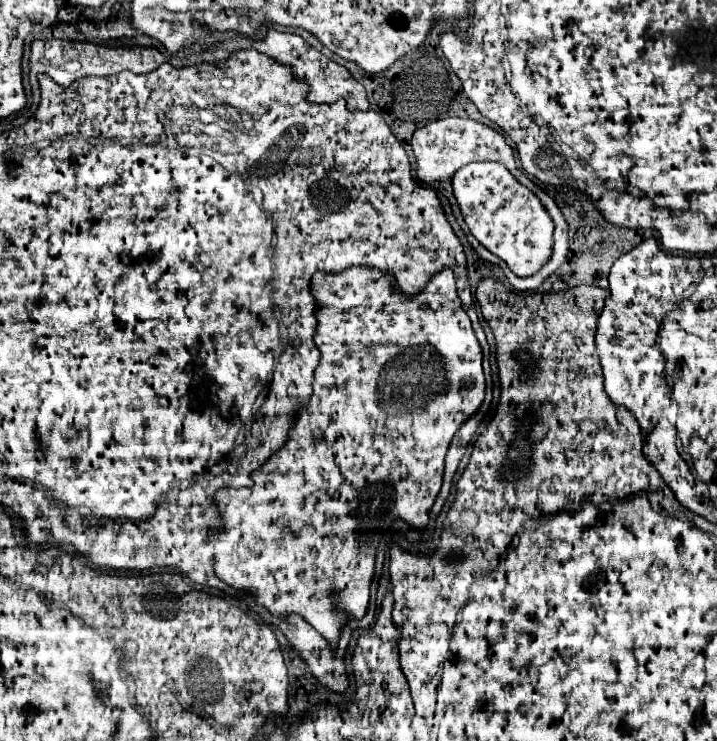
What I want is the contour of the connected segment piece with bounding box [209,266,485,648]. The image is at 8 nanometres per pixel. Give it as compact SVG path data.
M353 266L345 272L315 272L311 280L311 292L317 300L317 332L315 344L321 352L319 366L315 368L315 384L311 400L299 408L297 420L289 430L289 436L279 452L275 452L259 470L253 474L251 488L221 488L213 494L213 506L221 516L221 528L217 532L209 532L209 546L213 548L215 556L215 574L219 580L229 584L235 590L247 592L255 598L259 606L265 606L273 616L285 620L291 614L299 614L305 622L309 622L329 644L331 648L337 646L339 636L347 622L361 620L367 614L369 606L359 606L353 602L359 594L359 566L355 566L355 554L371 554L375 548L375 536L381 536L393 520L403 520L407 526L423 530L429 524L429 510L441 490L443 482L443 460L447 448L455 436L455 432L467 422L483 404L485 396L485 376L483 376L483 352L477 336L471 328L471 320L461 306L461 300L455 290L455 276L451 268L443 268L429 280L427 288L417 296L405 300L401 292L393 286L393 280L385 276L385 272L377 272L377 268Z

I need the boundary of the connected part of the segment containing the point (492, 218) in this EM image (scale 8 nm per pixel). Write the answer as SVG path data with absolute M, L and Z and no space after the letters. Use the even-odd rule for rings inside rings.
M473 162L453 176L453 194L459 202L471 234L495 256L499 256L515 276L527 278L541 270L553 254L553 220L537 196L519 184L515 176L497 162Z

